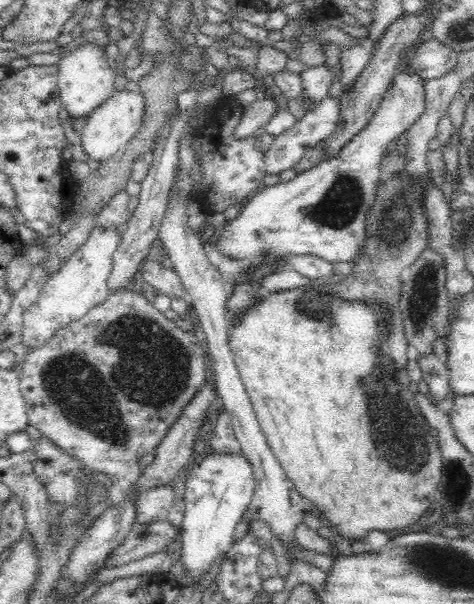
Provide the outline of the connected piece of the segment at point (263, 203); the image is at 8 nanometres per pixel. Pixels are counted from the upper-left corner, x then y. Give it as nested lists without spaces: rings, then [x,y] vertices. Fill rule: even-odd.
[[[400,64],[390,89],[381,101],[380,107],[368,124],[361,128],[335,155],[324,157],[318,164],[308,170],[296,173],[290,180],[282,180],[272,185],[263,185],[250,196],[249,200],[238,206],[237,216],[225,221],[216,228],[204,227],[204,242],[208,241],[212,247],[232,260],[253,263],[255,260],[268,256],[314,254],[328,262],[349,262],[355,259],[364,244],[364,219],[369,204],[372,204],[376,187],[380,180],[380,160],[386,146],[405,130],[424,111],[423,79],[415,72],[404,71],[404,64]]]

